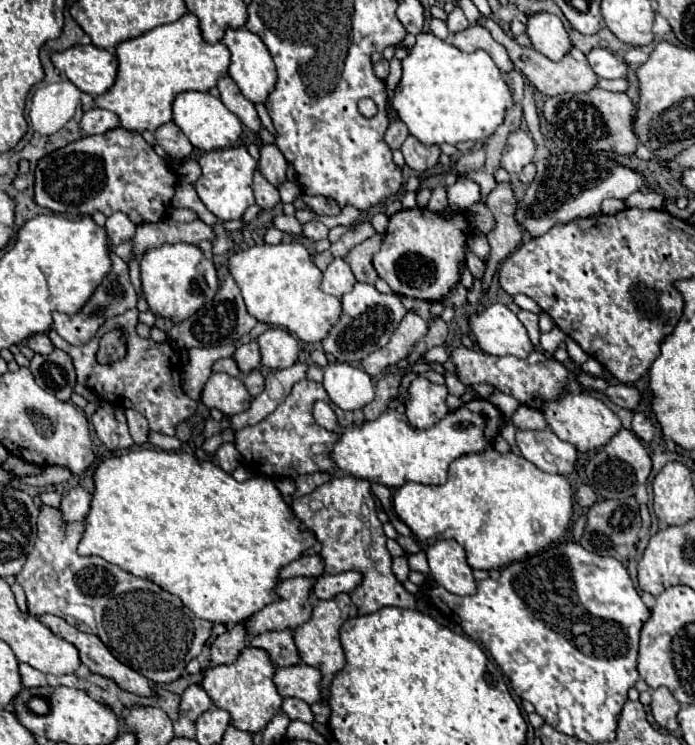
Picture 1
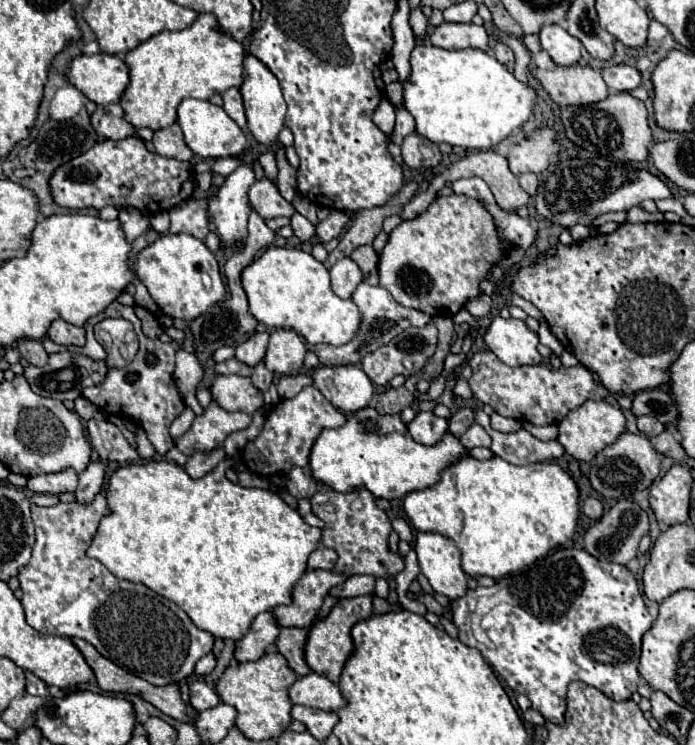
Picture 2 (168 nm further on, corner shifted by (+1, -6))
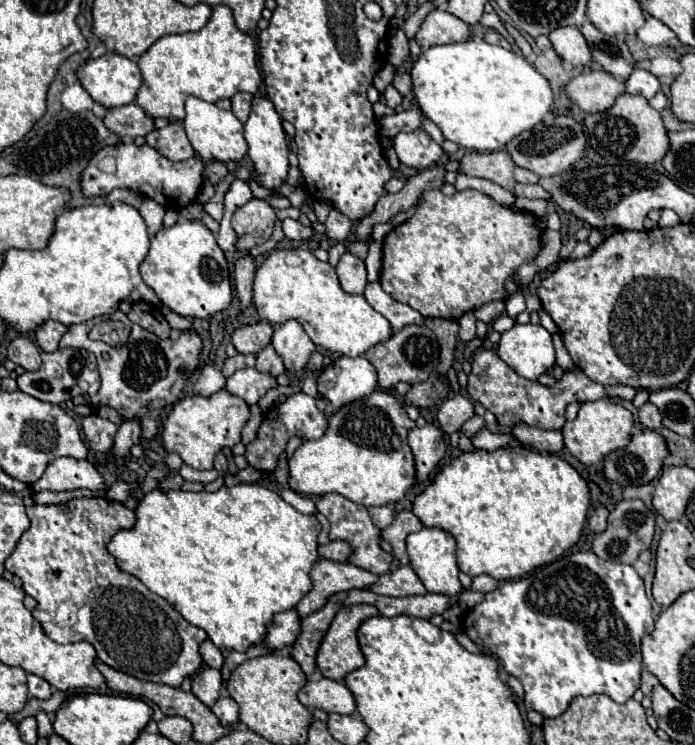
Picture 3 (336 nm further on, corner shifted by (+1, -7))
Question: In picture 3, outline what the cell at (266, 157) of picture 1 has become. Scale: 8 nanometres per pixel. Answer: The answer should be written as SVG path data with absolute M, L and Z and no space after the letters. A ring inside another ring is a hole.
M249 200L243 208L235 212L231 220L231 226L237 234L237 250L245 254L249 248L267 242L273 234L275 222L275 212L265 200Z

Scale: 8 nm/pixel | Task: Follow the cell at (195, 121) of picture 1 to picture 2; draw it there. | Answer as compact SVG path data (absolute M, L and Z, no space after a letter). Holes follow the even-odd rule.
M183 99L177 109L177 123L183 131L187 147L201 159L219 159L219 157L237 157L243 153L247 139L239 125L217 105L201 99Z

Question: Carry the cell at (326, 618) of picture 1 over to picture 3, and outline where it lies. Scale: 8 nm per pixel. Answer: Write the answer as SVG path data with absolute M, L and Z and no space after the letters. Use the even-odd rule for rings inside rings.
M357 604L357 606L343 606L337 616L333 618L323 642L321 642L321 648L317 652L317 668L319 672L325 676L325 678L331 678L331 680L343 680L349 672L361 668L365 664L365 656L359 648L359 642L357 642L357 628L359 624L365 620L365 618L371 618L379 614L375 606L369 606L369 604Z

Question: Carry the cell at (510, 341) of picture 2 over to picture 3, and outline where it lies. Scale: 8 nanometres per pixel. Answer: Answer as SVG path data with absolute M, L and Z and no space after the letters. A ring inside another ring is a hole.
M515 324L509 332L501 334L497 354L527 380L537 380L555 366L553 340L541 324Z

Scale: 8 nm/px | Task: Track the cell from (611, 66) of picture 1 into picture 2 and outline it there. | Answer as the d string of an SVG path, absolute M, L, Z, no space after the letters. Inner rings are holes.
M625 63L605 67L605 69L601 69L601 75L603 75L603 81L607 83L607 87L613 91L631 91L641 85L639 71Z

